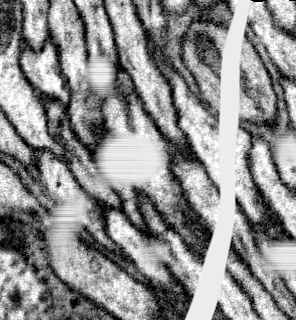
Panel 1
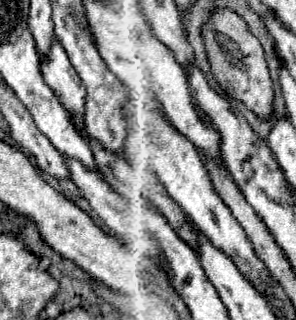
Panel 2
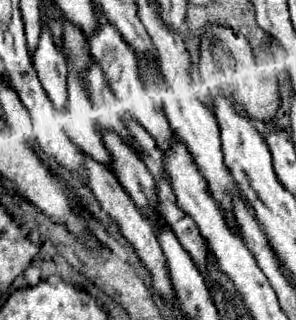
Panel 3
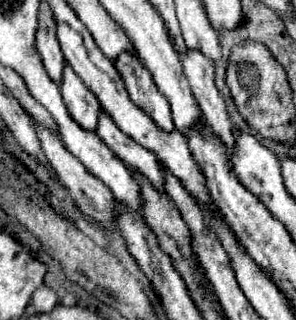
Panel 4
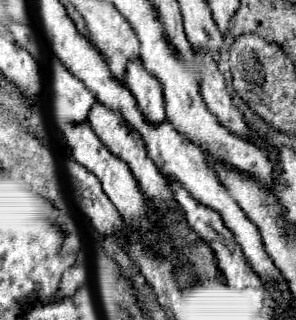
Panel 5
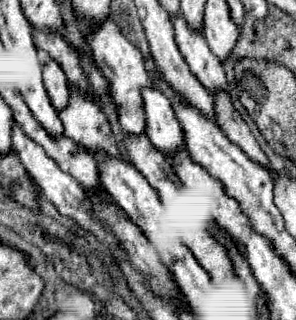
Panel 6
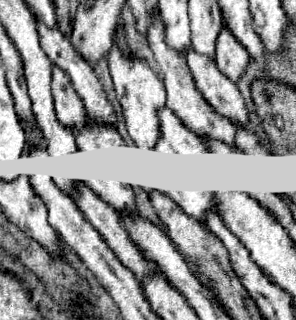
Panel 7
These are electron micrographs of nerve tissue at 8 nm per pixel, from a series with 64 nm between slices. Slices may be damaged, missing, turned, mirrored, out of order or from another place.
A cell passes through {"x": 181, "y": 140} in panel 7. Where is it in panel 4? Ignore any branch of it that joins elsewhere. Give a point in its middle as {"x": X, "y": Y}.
{"x": 142, "y": 90}

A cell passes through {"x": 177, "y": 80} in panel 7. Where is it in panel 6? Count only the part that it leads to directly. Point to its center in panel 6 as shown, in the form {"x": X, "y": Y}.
{"x": 159, "y": 30}

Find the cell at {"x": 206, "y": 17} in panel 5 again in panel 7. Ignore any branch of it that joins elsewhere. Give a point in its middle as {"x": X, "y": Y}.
{"x": 223, "y": 93}

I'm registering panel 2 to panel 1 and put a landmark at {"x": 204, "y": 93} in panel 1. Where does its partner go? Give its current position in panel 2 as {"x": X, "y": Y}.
{"x": 207, "y": 68}

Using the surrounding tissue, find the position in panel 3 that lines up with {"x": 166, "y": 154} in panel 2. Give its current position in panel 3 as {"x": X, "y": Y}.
{"x": 158, "y": 141}

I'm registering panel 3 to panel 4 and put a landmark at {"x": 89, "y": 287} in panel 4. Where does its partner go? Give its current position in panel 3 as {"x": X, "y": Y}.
{"x": 75, "y": 267}

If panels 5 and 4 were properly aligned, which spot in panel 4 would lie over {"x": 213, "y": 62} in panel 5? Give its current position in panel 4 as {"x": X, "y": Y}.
{"x": 217, "y": 83}

